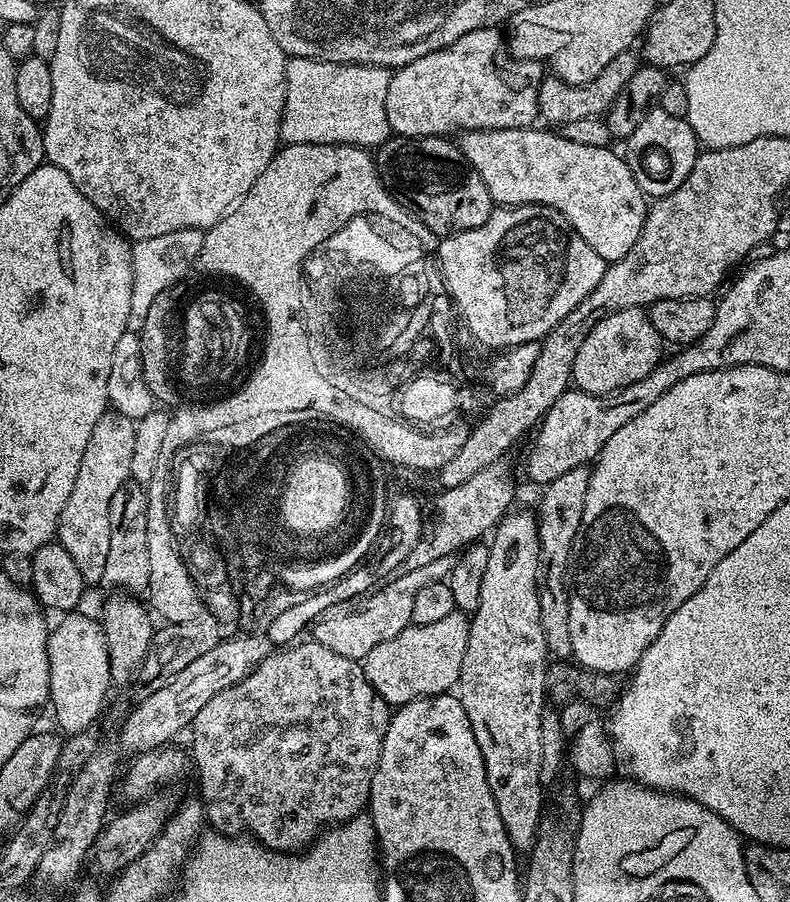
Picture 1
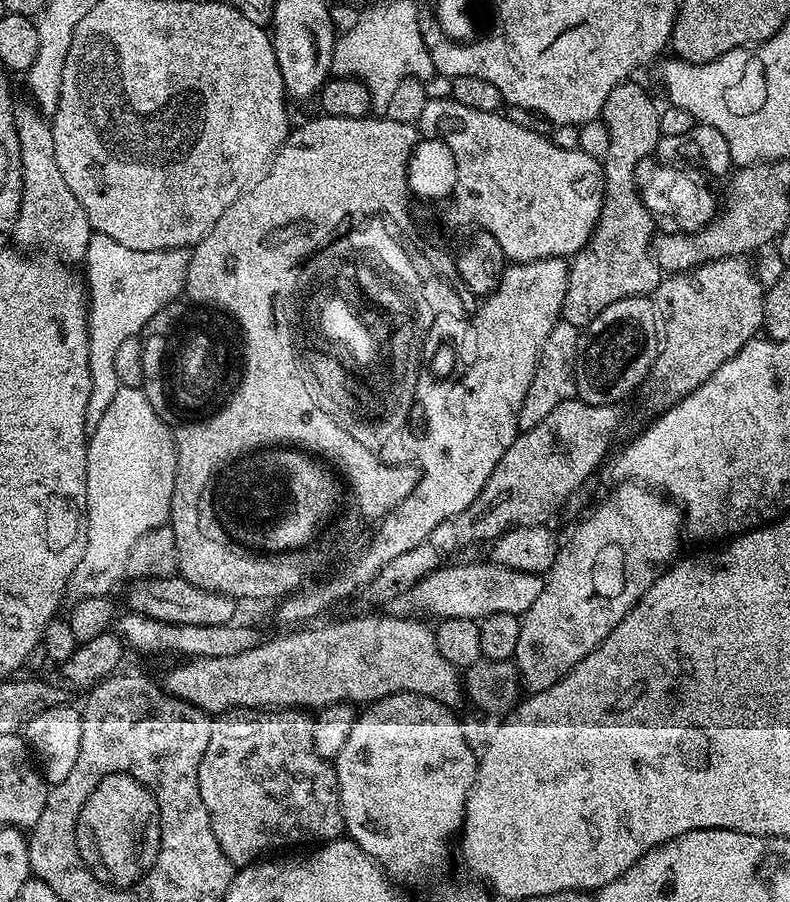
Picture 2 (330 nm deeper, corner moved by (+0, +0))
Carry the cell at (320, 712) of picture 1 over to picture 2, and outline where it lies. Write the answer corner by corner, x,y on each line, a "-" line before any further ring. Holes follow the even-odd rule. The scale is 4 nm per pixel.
233,710
221,715
198,766
198,790
206,802
214,838
234,866
255,864
264,851
272,854
275,848
295,844
319,846
345,835
336,770
314,750
312,720
304,710

